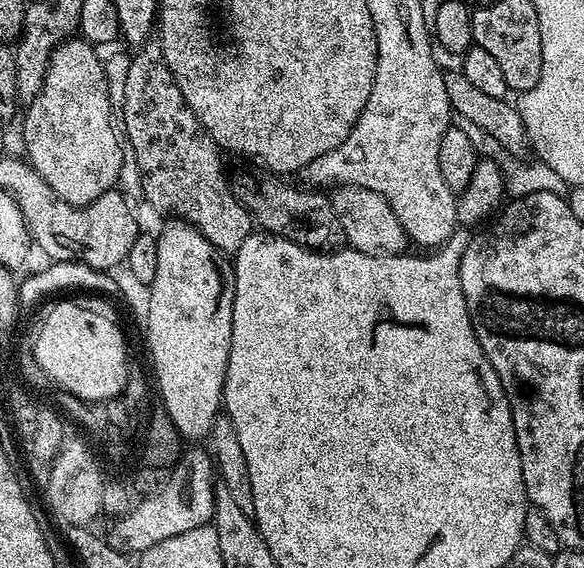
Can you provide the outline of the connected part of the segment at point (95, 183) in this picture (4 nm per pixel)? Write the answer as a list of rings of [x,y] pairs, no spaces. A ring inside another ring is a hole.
[[[62,41],[53,51],[51,66],[47,69],[45,83],[37,99],[26,106],[27,114],[23,117],[26,160],[37,171],[37,175],[41,175],[41,179],[45,179],[49,187],[53,187],[56,195],[70,205],[88,205],[101,195],[112,192],[119,184],[119,172],[123,162],[125,145],[117,132],[116,118],[115,121],[111,118],[113,106],[107,90],[107,71],[101,57],[99,61],[95,53],[98,53],[96,46],[90,41]]]

